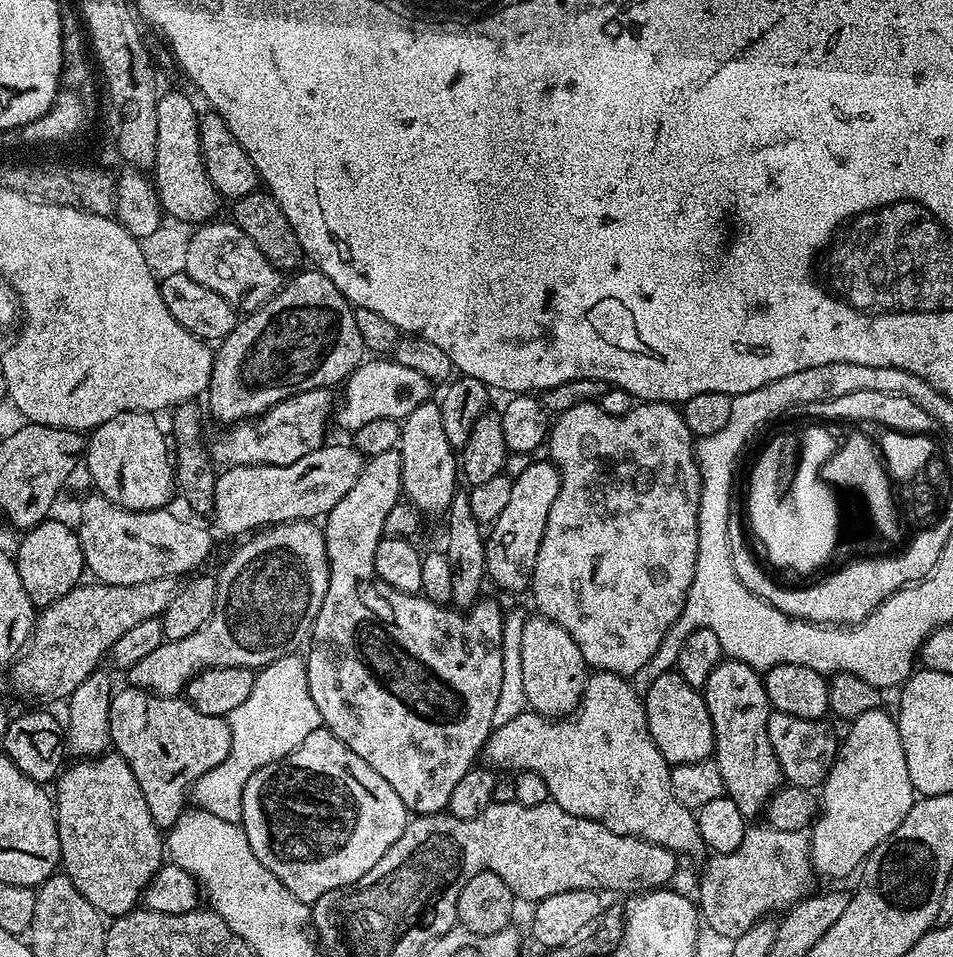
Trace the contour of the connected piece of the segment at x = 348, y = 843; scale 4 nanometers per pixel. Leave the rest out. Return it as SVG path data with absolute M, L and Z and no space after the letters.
M323 726L314 730L314 734L306 737L294 751L283 756L278 762L262 766L262 770L258 770L252 775L250 782L246 782L246 790L242 790L240 824L250 842L250 850L254 850L254 858L258 858L258 862L262 862L262 866L266 866L266 870L270 870L270 874L274 874L274 878L278 878L282 886L286 886L286 890L294 894L294 898L309 906L315 904L318 898L322 898L322 894L330 894L330 890L338 890L358 882L358 878L362 878L362 874L366 874L370 866L374 866L374 862L378 862L378 858L382 858L382 854L386 854L386 850L390 850L390 846L394 846L398 838L402 838L402 830L406 830L409 819L408 807L402 802L402 798L398 798L398 794L394 794L390 782L386 782L386 778L382 778L378 770L370 770L370 766L366 766L366 762L362 762L362 758L358 758L358 754L350 750L350 746L343 744L333 732Z

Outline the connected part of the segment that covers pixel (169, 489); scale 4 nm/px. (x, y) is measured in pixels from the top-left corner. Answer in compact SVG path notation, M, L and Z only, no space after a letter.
M150 412L114 414L114 418L91 429L87 437L86 464L88 460L88 476L92 479L93 486L96 487L93 489L110 502L126 510L145 512L162 508L169 503L167 500L174 496L174 464L170 459L170 444L166 439L165 429L163 432L156 420L159 419Z

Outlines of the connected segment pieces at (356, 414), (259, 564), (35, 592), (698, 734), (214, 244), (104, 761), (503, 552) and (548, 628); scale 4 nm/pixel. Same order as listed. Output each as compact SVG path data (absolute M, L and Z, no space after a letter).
M368 358L353 370L351 376L344 381L338 403L334 408L334 424L345 428L348 434L354 434L366 422L374 422L378 418L390 418L402 422L417 406L433 399L434 384L418 371L396 363L392 358Z
M287 520L285 524L265 527L245 540L248 541L218 571L214 614L194 634L165 640L158 650L127 669L131 687L144 688L156 696L180 696L188 681L206 668L238 666L259 670L278 658L299 653L307 645L328 589L328 555L321 525L310 520Z
M49 518L38 526L27 529L21 536L24 537L21 538L16 552L14 551L16 569L18 578L22 578L22 586L26 586L26 594L37 609L54 603L81 583L80 575L85 575L86 565L80 534L73 525L71 528L60 520Z
M663 672L661 676L654 678L654 686L643 693L642 699L650 734L658 750L668 759L669 765L702 762L713 755L716 739L706 702L703 695L692 688L690 682L686 682L686 678L682 678L679 672Z
M201 223L197 227L200 229L196 228L191 233L189 246L186 247L184 273L194 278L194 282L206 286L206 290L214 290L214 294L222 294L222 298L238 306L241 313L255 312L280 291L281 273L236 224L216 223Z
M112 750L103 756L80 758L69 763L55 781L55 788L54 811L63 875L74 882L82 898L86 898L101 916L115 918L133 911L141 903L146 886L166 860L161 829L156 827L146 798L142 798L142 786L138 786L134 770L130 770L119 752Z
M547 458L533 459L532 464L512 483L510 499L498 514L498 518L487 529L484 542L486 576L508 592L520 592L529 587L538 562L538 546L542 546L542 534L546 534L546 520L550 508L558 498L560 471Z
M532 614L524 621L522 630L522 687L526 690L527 707L549 718L567 718L575 712L584 688L588 684L590 669L582 658L574 638L550 618Z

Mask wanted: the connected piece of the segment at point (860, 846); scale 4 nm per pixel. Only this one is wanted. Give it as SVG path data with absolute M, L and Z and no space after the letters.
M879 708L864 711L851 723L845 742L839 745L832 768L820 788L820 815L810 830L809 844L813 869L820 875L842 878L861 867L869 853L901 825L916 801L916 791L910 782L906 767L905 750L902 748L899 723Z

